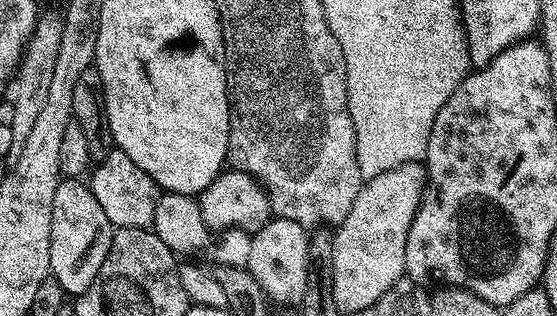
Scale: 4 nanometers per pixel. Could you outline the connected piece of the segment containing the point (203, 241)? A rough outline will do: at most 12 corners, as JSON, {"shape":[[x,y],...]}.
{"shape":[[159,193],[152,229],[175,255],[246,267],[251,231],[215,232],[197,197]]}

